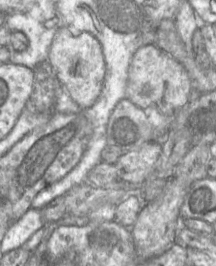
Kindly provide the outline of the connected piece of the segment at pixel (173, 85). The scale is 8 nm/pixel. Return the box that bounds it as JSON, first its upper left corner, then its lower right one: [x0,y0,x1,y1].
[125,44,191,116]

